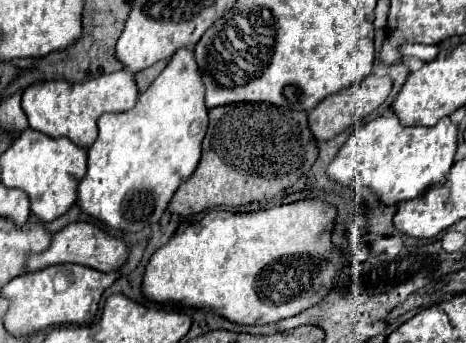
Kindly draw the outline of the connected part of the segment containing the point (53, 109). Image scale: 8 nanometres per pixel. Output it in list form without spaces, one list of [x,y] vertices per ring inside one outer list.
[[[129,70],[91,78],[83,84],[71,84],[61,80],[49,80],[33,84],[23,94],[23,112],[29,118],[29,126],[51,138],[69,138],[81,148],[89,148],[97,140],[97,118],[105,112],[127,112],[137,102],[135,76]]]

